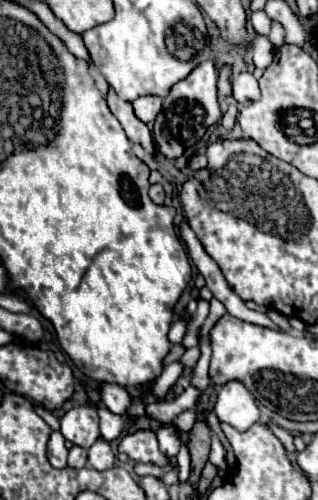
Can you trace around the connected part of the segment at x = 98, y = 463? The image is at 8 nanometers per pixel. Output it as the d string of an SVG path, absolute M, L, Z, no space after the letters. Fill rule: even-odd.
M99 439L91 449L89 449L89 465L97 471L111 469L115 465L115 453L109 443Z

